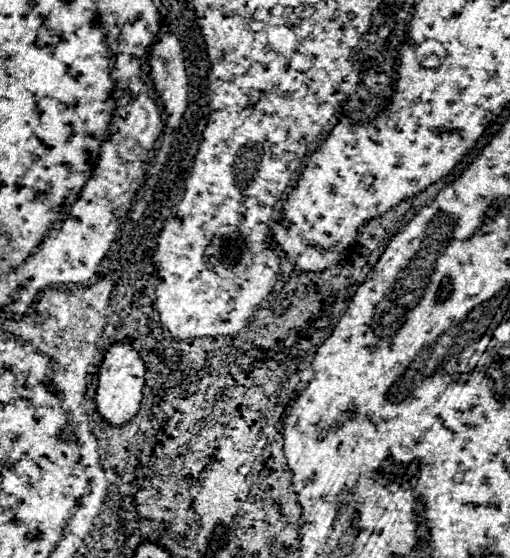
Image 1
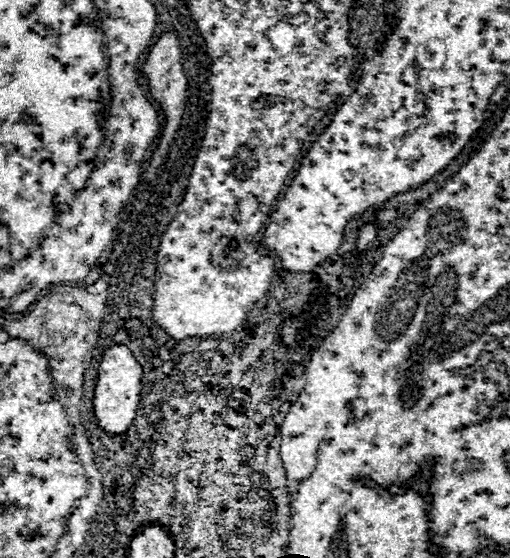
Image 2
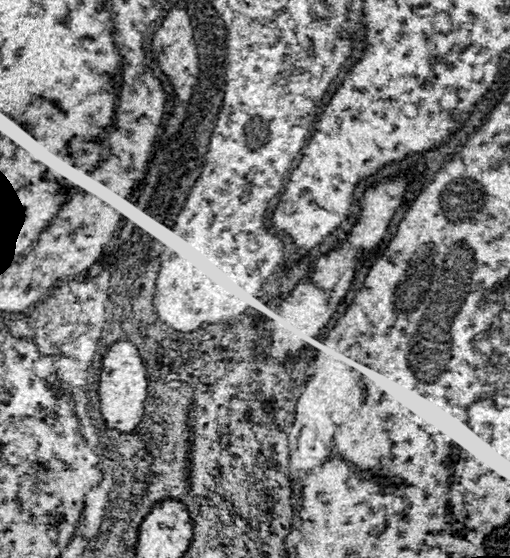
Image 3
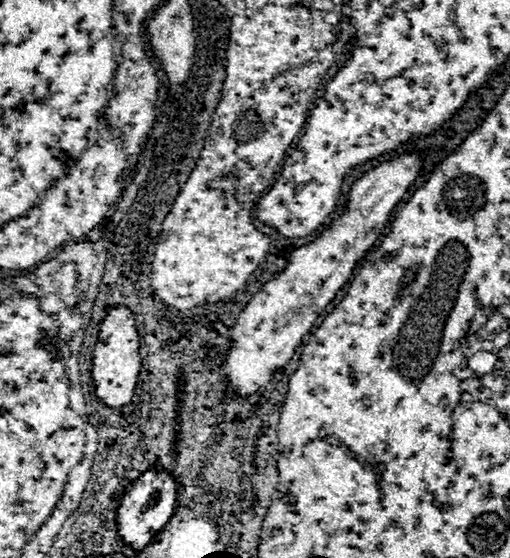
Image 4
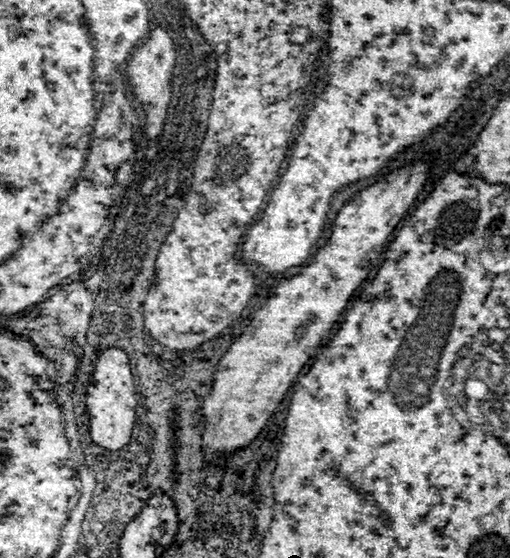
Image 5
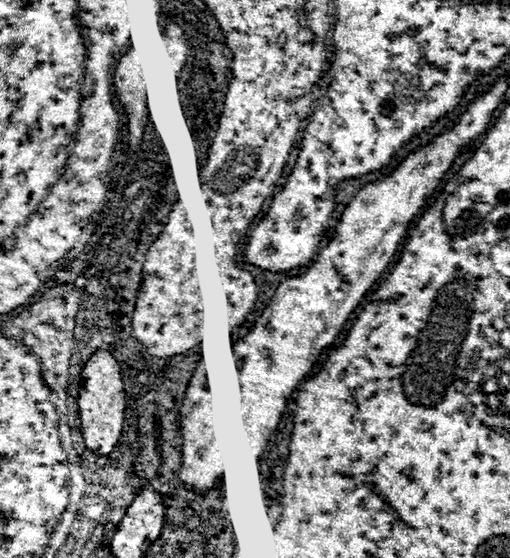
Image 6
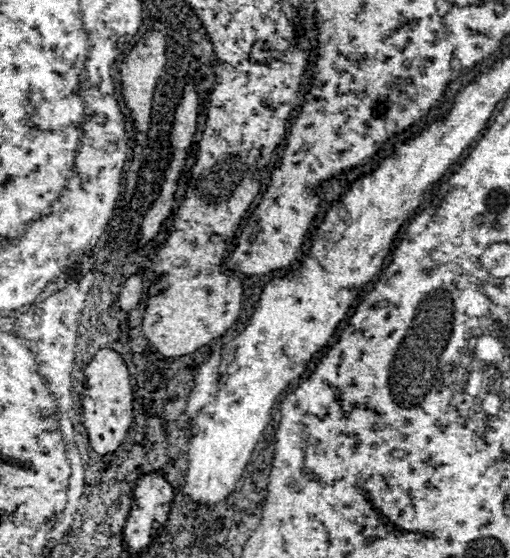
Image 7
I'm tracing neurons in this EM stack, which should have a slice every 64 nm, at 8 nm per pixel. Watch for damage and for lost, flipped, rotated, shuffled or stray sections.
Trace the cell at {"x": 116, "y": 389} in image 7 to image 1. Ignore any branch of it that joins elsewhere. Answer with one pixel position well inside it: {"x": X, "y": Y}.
{"x": 120, "y": 387}

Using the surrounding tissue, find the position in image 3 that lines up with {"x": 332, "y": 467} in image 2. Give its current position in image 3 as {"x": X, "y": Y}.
{"x": 342, "y": 456}

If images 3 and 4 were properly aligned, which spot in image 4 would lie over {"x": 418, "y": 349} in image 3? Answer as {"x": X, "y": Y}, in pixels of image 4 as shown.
{"x": 405, "y": 346}

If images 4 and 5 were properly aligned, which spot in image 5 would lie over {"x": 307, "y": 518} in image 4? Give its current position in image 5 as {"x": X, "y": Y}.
{"x": 310, "y": 550}

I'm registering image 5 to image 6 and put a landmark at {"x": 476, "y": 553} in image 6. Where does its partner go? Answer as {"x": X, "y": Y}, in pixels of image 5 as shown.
{"x": 470, "y": 551}

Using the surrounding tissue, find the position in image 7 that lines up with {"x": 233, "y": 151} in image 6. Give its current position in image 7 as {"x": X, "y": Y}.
{"x": 222, "y": 154}

